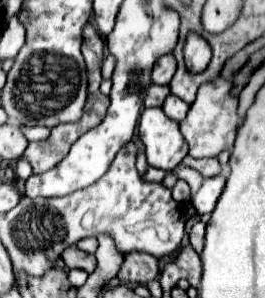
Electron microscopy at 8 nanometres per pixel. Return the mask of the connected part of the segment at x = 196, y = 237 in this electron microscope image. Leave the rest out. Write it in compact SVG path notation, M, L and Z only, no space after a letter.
M197 221L189 233L189 239L191 239L191 245L193 249L201 255L203 251L203 241L205 241L205 223L203 221Z

